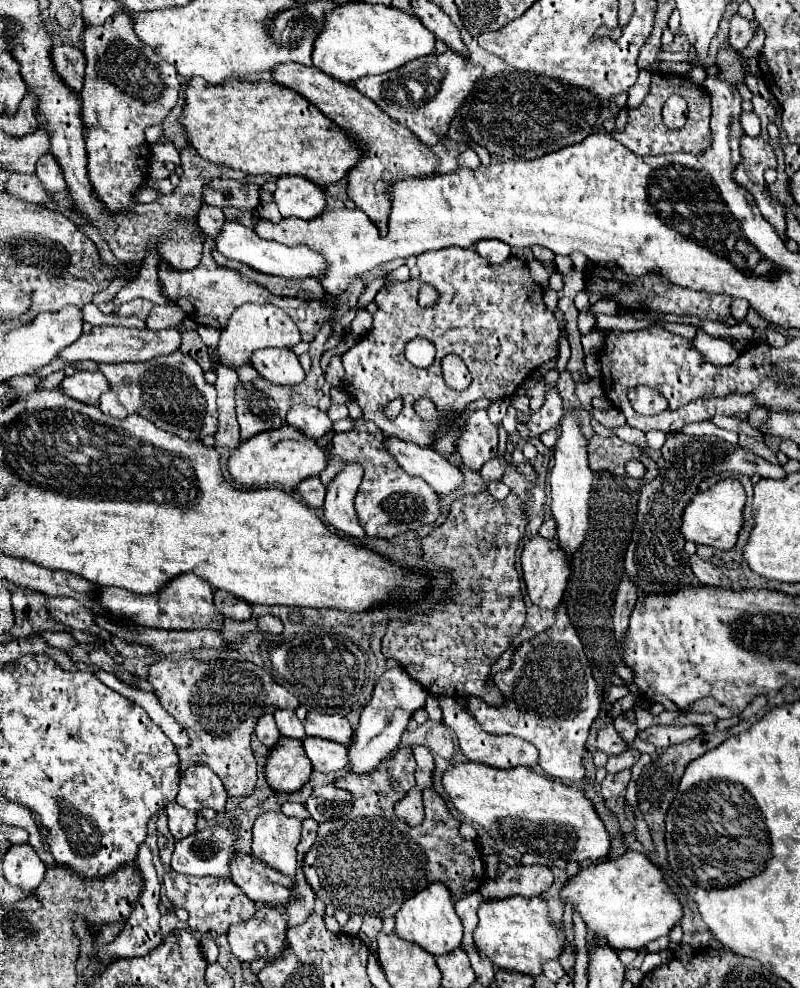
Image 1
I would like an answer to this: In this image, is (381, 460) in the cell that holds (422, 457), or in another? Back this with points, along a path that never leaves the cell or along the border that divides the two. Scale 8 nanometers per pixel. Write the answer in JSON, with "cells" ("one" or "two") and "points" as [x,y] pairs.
{"cells":"two","points":[[388,437],[386,449],[395,457],[397,464],[400,464],[407,474],[424,478],[427,484],[440,497]]}

